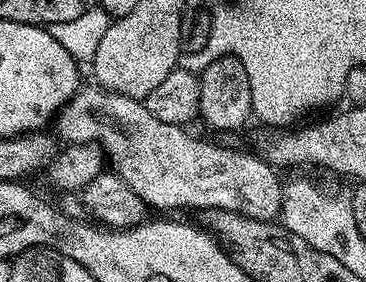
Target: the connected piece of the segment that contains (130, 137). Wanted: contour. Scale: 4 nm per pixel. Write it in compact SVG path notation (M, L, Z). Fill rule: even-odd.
M98 86L80 87L75 97L61 109L53 121L59 131L58 139L67 144L98 144L110 171L124 182L152 209L155 208L224 208L239 212L254 220L274 221L283 210L283 184L280 173L263 159L262 155L250 156L235 148L222 148L207 140L198 140L187 133L186 127L161 122L149 114L143 100L134 100Z

